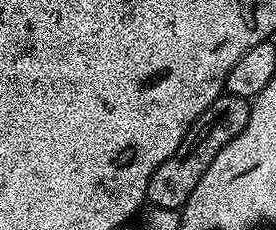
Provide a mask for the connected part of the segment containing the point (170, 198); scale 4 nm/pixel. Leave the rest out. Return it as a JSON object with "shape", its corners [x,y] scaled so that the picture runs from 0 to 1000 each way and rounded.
{"shape":[[[815,404],[793,413],[783,439],[768,439],[768,457],[754,457],[754,474],[739,474],[739,491],[725,491],[725,509],[688,548],[667,613],[652,613],[638,665],[609,683],[609,700],[594,700],[594,717],[580,717],[565,752],[551,752],[529,826],[533,870],[558,900],[627,917],[645,917],[670,891],[681,857],[696,857],[696,822],[725,804],[725,770],[754,752],[754,717],[768,717],[783,665],[797,665],[797,648],[812,648],[826,613],[884,578],[884,543],[899,543],[906,504],[906,452],[909,435]]]}

